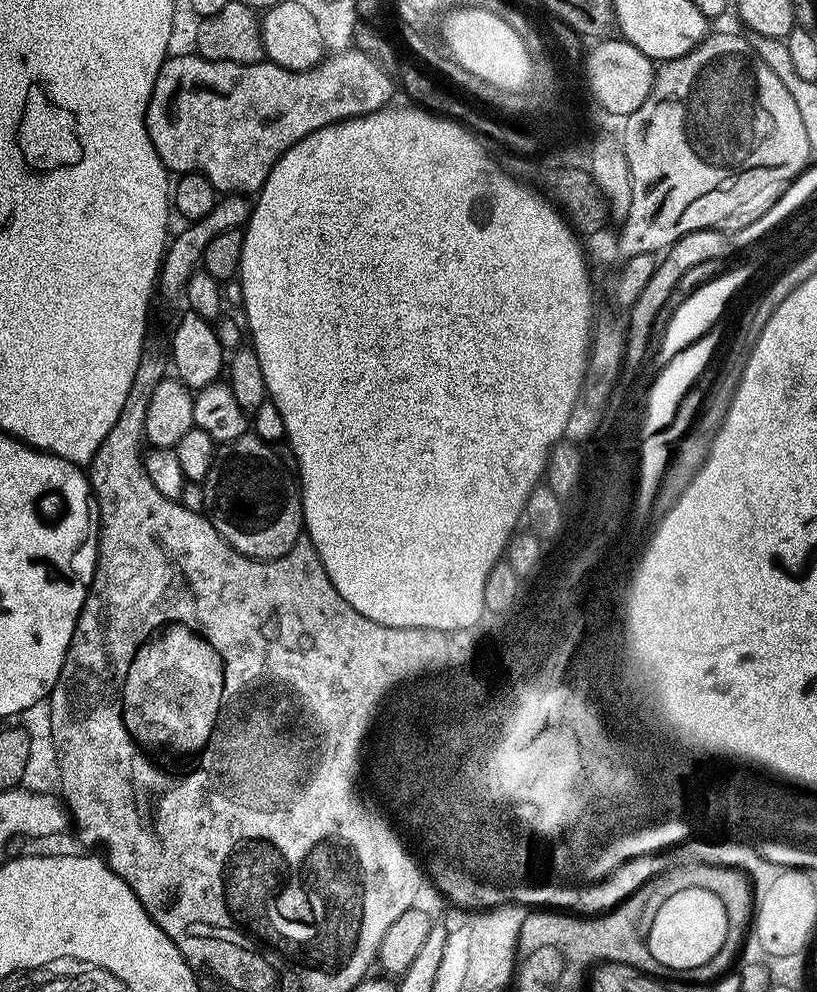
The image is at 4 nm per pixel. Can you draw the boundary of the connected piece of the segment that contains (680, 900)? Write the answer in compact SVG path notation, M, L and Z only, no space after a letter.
M687 888L678 890L678 894L674 894L672 898L666 899L666 902L662 903L662 908L658 910L658 914L654 915L654 924L646 935L646 941L650 954L654 954L654 958L662 967L666 970L677 968L680 974L687 974L692 968L715 961L722 950L722 942L726 942L728 932L726 910L720 899L714 894L710 894L710 890Z

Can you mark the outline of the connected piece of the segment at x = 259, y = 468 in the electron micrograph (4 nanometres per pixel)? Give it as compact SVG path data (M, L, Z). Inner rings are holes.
M255 434L217 447L206 486L212 491L207 509L212 525L230 547L244 556L276 560L301 539L305 531L304 507L297 481L280 465L275 450Z

